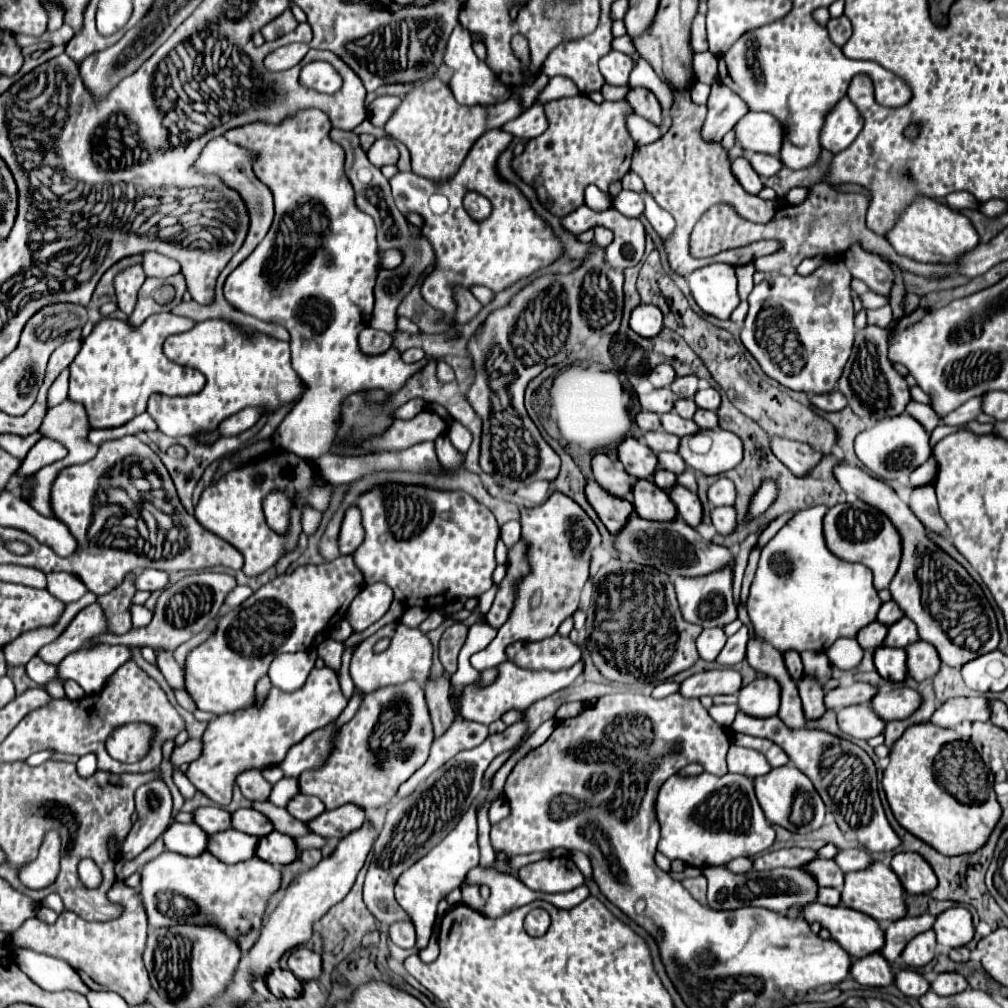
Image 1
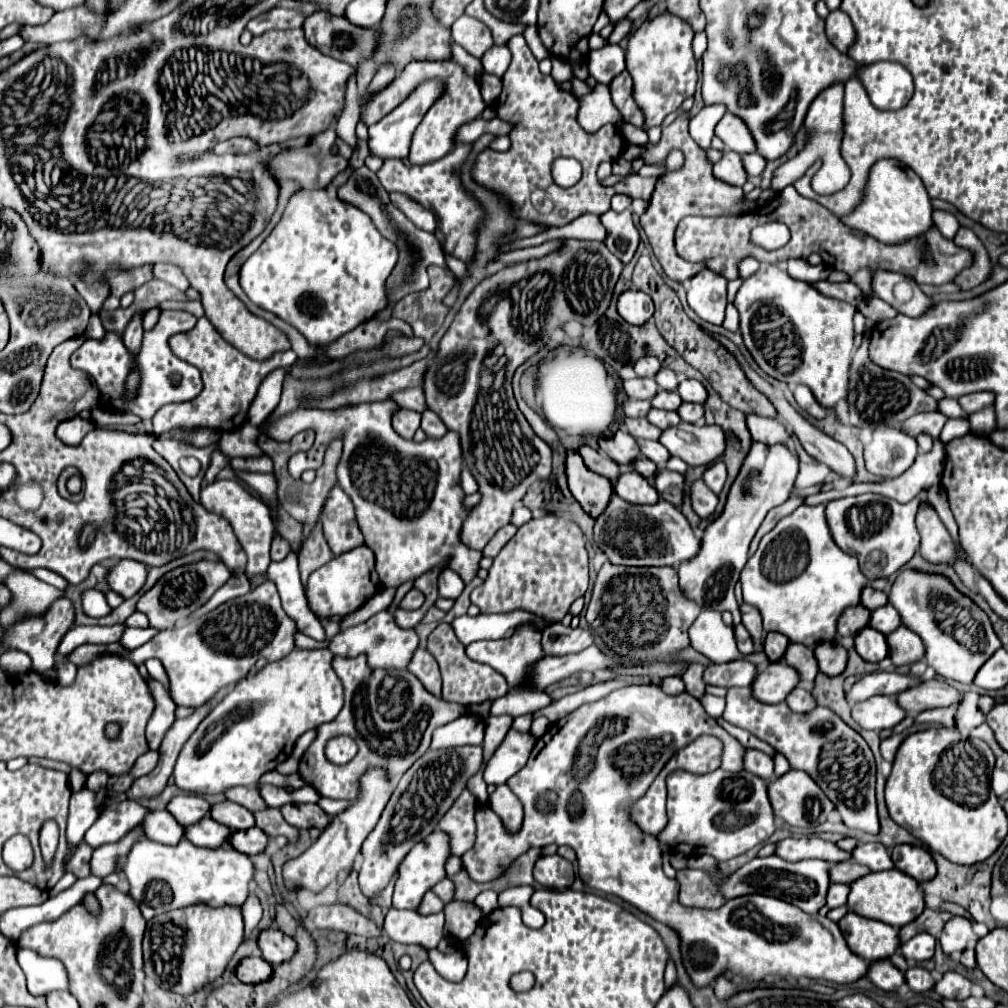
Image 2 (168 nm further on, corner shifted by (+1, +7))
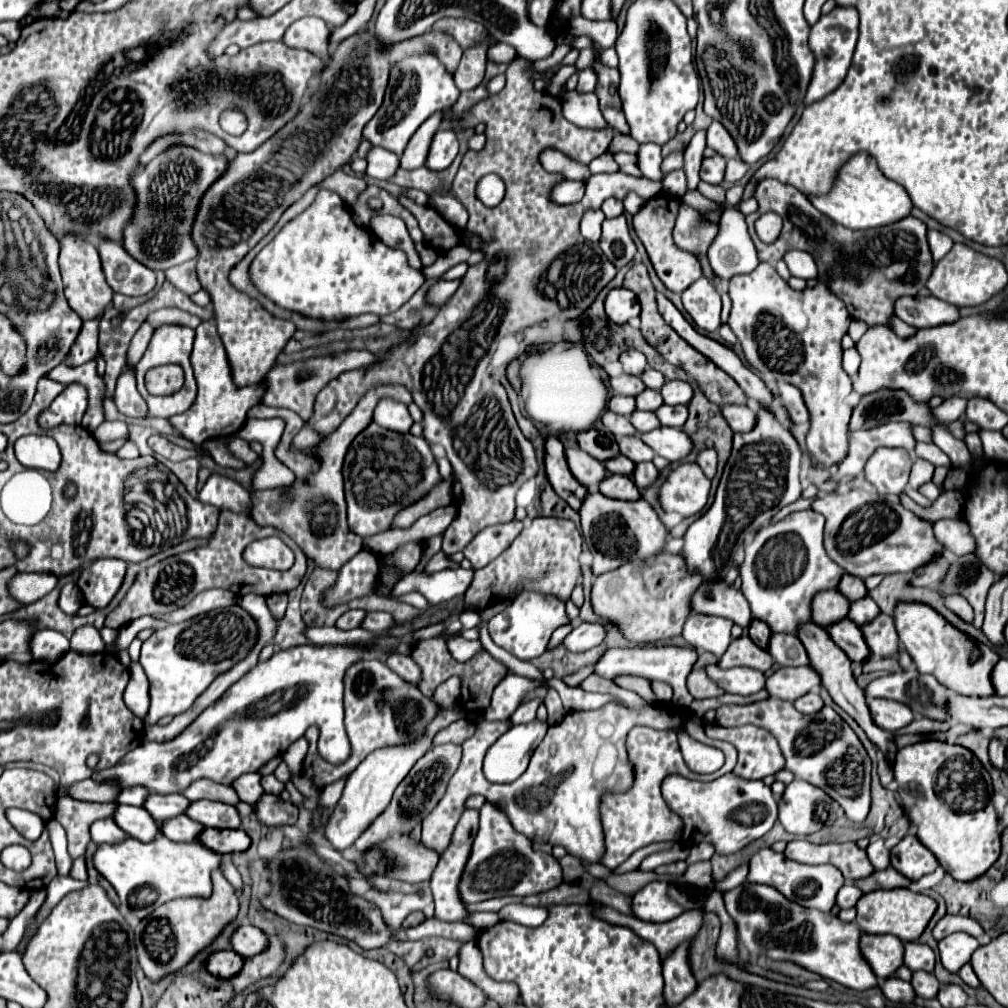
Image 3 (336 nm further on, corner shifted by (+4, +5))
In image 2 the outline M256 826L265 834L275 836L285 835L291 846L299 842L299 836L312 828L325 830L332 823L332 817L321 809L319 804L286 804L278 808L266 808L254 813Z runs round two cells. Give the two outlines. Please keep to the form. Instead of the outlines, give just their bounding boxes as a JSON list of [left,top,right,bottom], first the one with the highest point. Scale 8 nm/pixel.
[[280,804,332,833],[254,808,302,847]]

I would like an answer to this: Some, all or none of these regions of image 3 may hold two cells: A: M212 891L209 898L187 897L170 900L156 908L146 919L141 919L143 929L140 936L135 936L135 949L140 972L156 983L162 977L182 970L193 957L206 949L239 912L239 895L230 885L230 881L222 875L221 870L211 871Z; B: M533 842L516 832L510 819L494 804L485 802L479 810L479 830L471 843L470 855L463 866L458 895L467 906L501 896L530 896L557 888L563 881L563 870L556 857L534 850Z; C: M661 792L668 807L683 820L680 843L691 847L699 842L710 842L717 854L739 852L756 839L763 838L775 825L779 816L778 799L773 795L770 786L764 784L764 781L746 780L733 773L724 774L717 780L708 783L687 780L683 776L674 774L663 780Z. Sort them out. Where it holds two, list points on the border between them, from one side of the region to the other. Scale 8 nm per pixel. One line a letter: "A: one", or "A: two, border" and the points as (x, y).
A: one
B: one
C: one

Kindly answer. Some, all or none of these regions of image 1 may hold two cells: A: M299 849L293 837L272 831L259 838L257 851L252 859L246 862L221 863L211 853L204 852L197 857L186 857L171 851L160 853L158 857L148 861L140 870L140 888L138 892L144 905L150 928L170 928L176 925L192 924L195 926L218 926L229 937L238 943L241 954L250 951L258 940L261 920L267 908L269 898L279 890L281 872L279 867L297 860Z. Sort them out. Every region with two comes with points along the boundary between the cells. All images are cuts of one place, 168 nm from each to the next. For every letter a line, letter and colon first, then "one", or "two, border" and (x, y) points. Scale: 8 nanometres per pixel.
A: two, border (254, 856), (258, 856), (278, 867)

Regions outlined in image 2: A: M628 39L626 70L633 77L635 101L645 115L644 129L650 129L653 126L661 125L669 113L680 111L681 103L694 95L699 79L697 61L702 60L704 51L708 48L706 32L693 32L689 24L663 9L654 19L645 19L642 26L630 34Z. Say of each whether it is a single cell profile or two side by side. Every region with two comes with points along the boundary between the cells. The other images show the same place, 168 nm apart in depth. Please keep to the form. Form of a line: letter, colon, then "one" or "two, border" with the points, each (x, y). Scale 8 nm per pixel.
A: two, border (696, 33), (691, 41), (691, 50), (696, 61)

